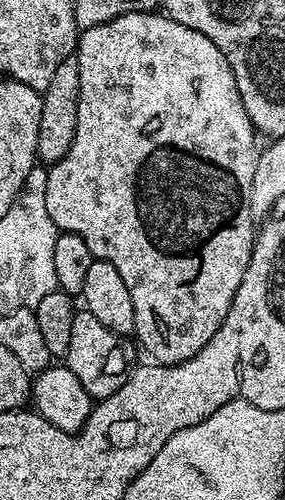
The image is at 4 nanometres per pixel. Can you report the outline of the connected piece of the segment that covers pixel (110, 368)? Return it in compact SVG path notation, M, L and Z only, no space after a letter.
M84 309L75 310L72 338L68 353L64 356L64 365L69 371L76 373L76 381L84 385L91 400L107 399L120 389L120 385L124 385L124 381L128 381L135 369L135 344L130 342L129 338L112 333L112 329L104 329L104 325L100 325L100 321L92 317L92 313Z

